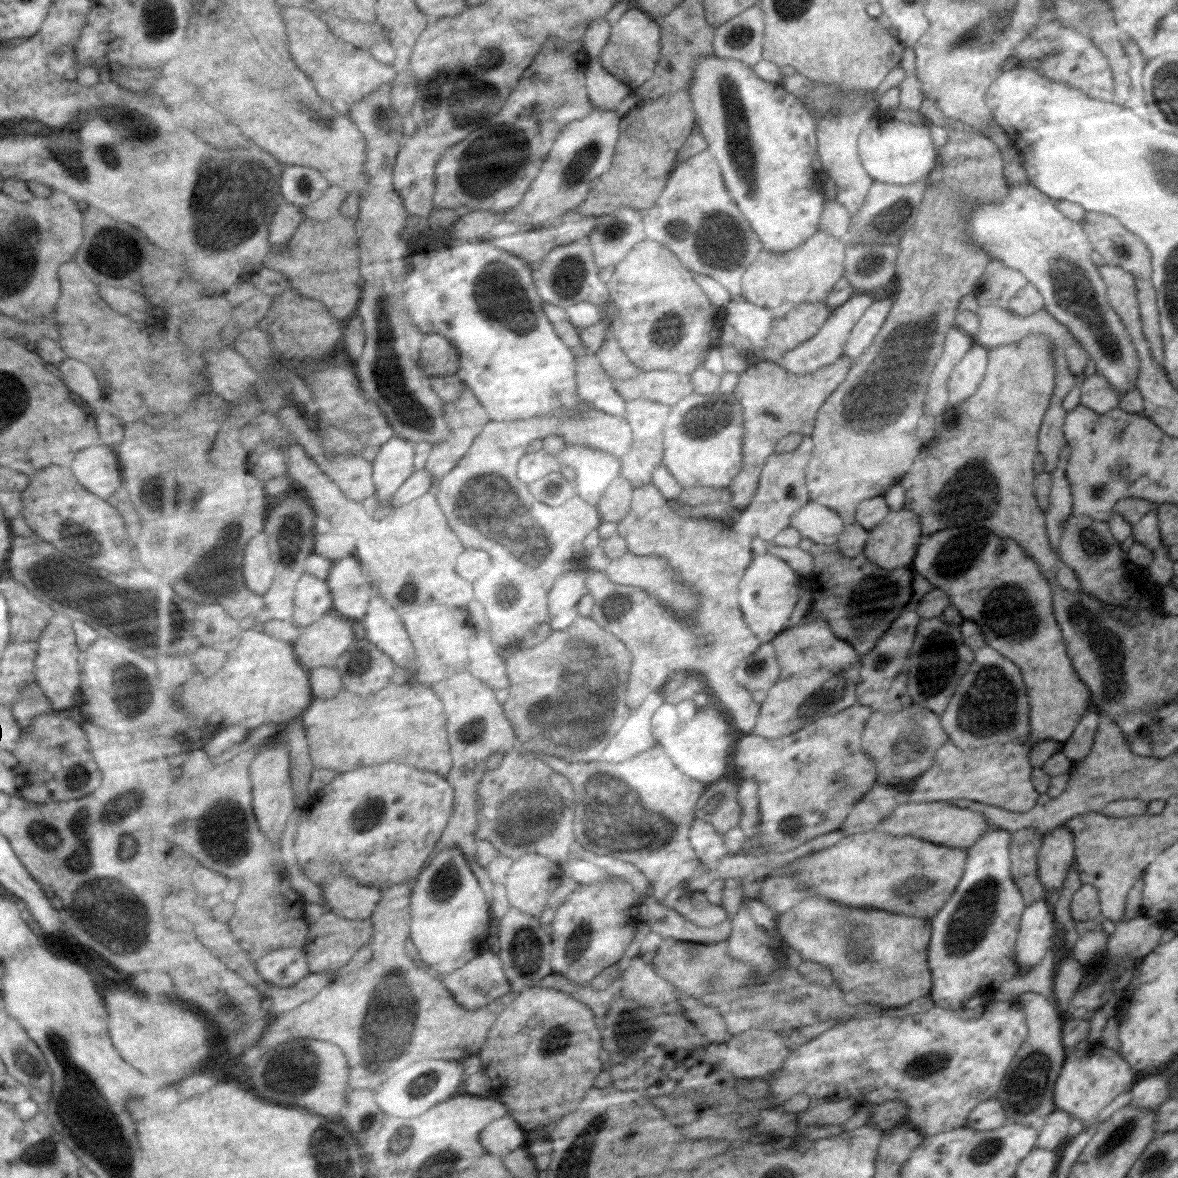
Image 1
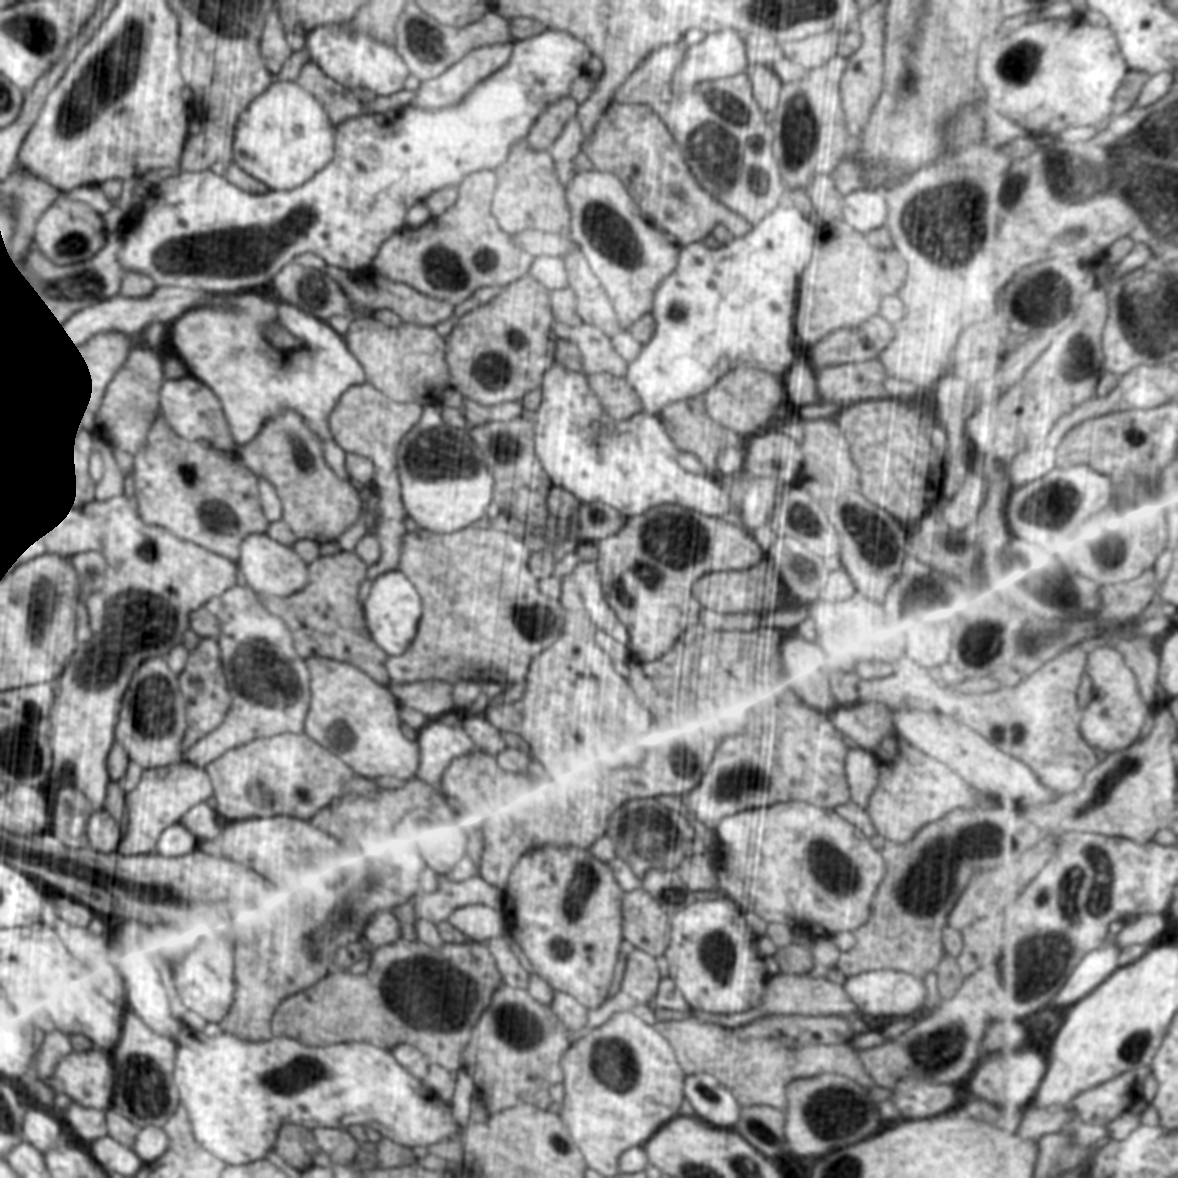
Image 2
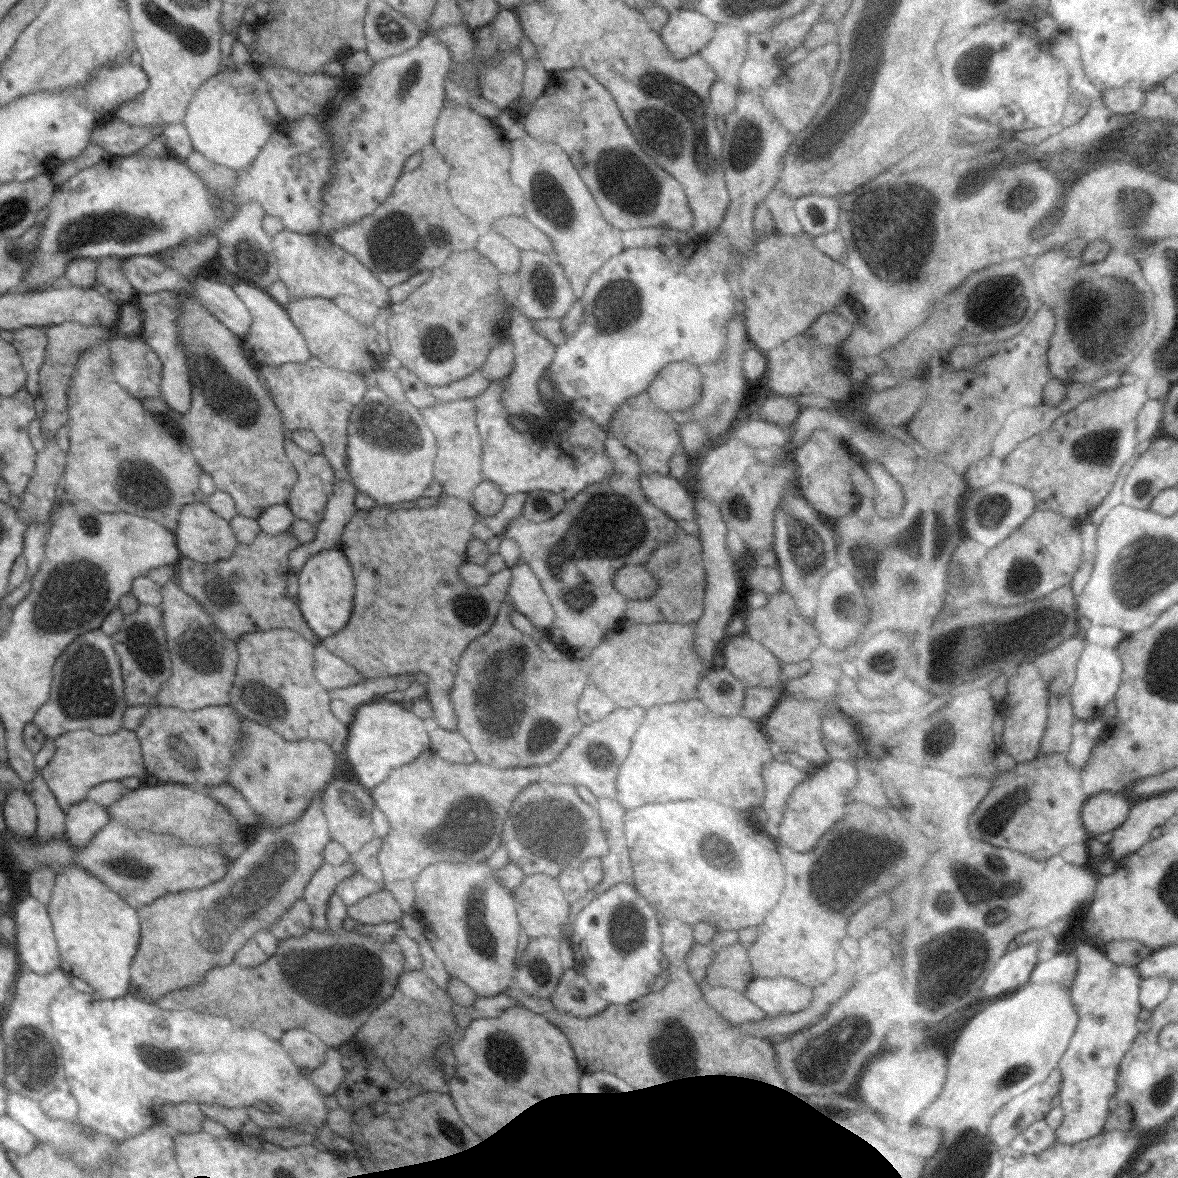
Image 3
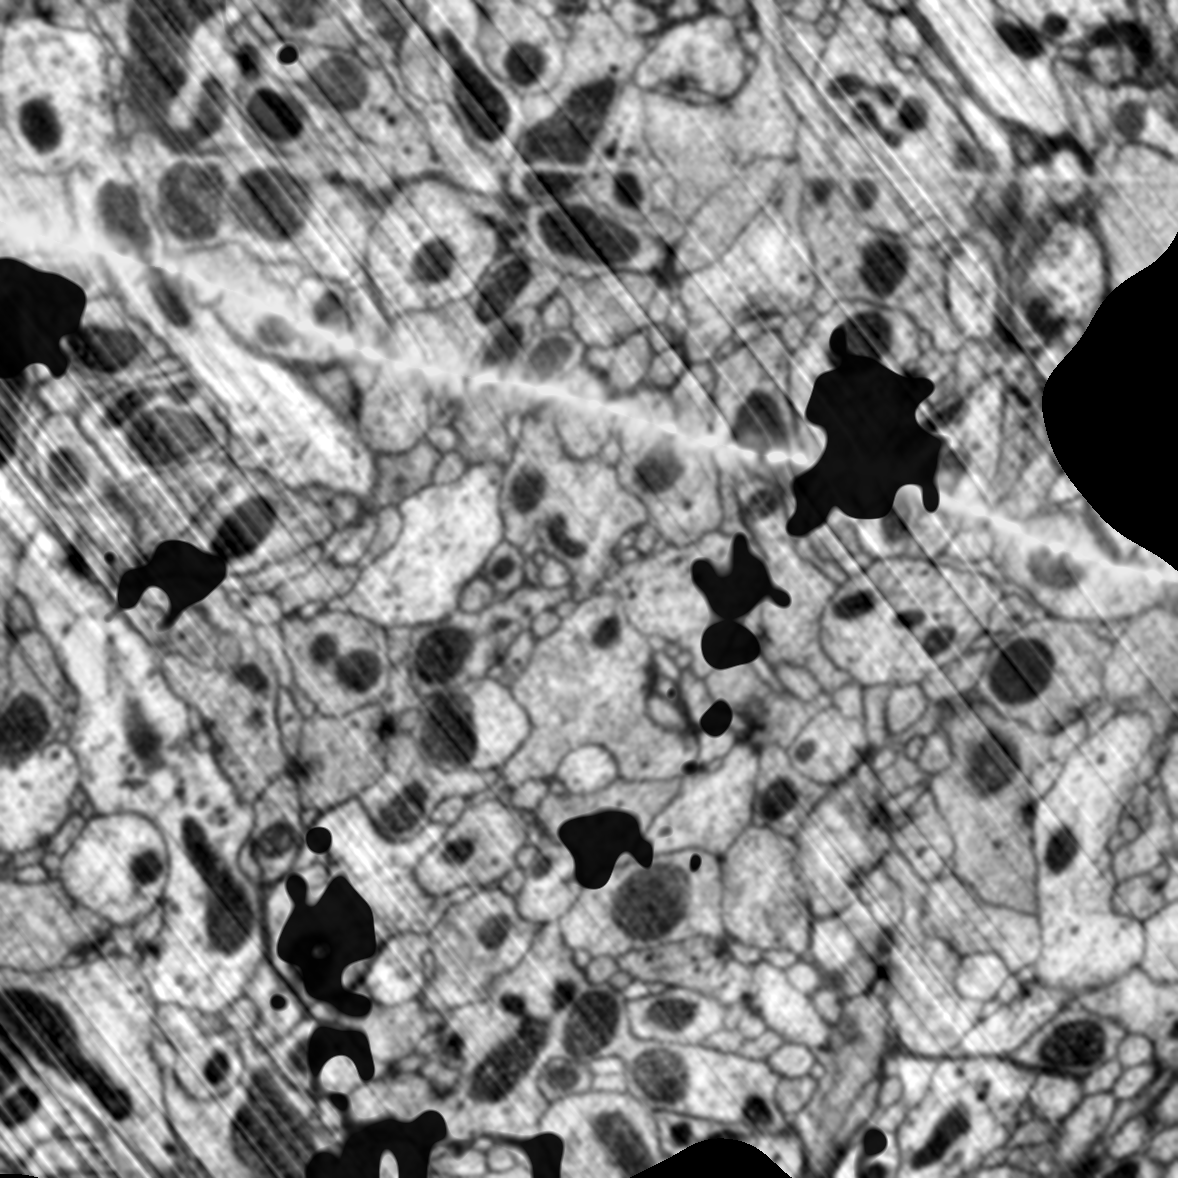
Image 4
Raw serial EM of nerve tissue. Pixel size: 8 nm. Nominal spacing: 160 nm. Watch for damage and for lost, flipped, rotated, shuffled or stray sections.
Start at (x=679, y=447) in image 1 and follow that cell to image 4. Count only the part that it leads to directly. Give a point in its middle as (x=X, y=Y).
(x=476, y=726)

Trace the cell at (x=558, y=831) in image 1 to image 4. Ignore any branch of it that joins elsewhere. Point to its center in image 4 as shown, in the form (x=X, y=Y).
(x=832, y=526)

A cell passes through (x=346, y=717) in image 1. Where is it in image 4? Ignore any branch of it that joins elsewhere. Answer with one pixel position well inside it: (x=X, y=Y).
(x=751, y=411)

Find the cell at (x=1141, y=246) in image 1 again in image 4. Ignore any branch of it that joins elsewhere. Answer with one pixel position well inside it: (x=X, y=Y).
(x=207, y=1064)

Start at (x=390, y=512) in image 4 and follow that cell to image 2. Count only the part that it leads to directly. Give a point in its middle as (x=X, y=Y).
(x=621, y=404)

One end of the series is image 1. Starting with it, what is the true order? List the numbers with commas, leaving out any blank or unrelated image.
1, 3, 2, 4

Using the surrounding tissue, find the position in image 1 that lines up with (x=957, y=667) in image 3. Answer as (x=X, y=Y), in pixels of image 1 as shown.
(x=129, y=623)

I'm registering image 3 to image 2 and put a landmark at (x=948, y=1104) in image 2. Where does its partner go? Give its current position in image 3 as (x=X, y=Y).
(x=844, y=1112)

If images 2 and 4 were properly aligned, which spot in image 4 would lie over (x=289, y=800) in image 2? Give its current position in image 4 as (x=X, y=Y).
(x=779, y=881)

